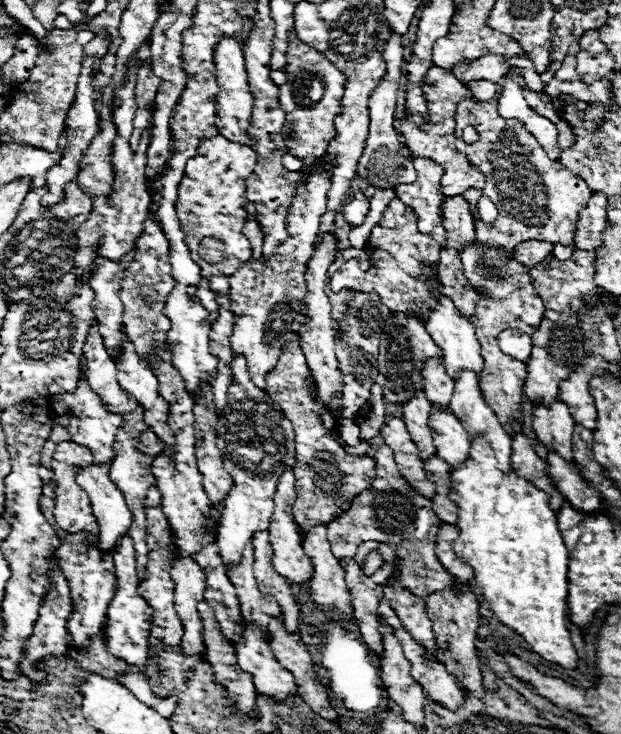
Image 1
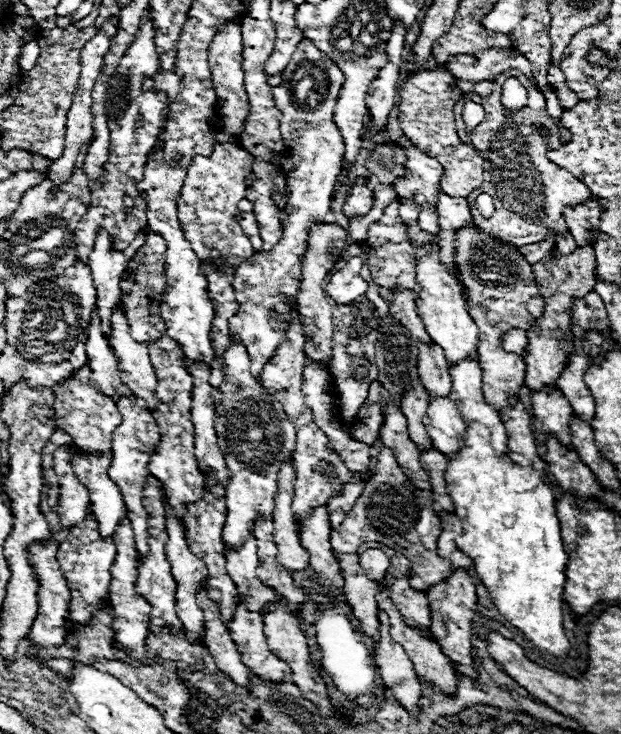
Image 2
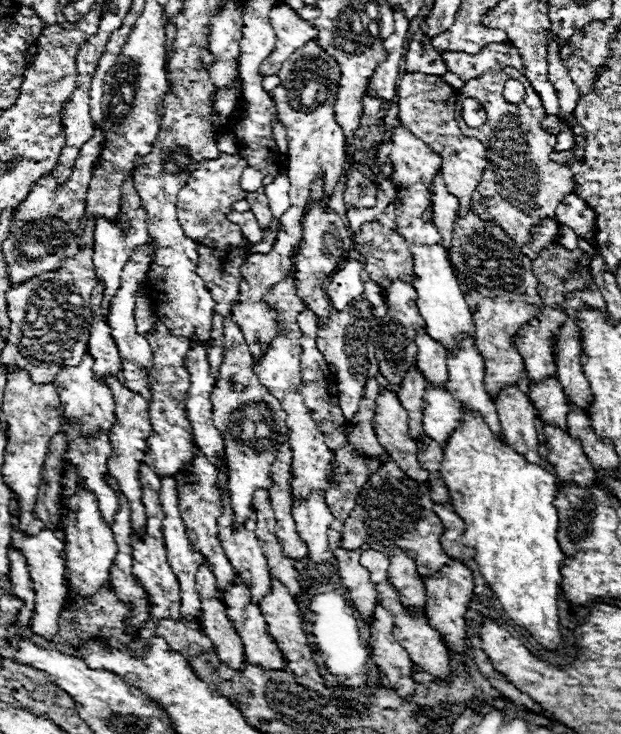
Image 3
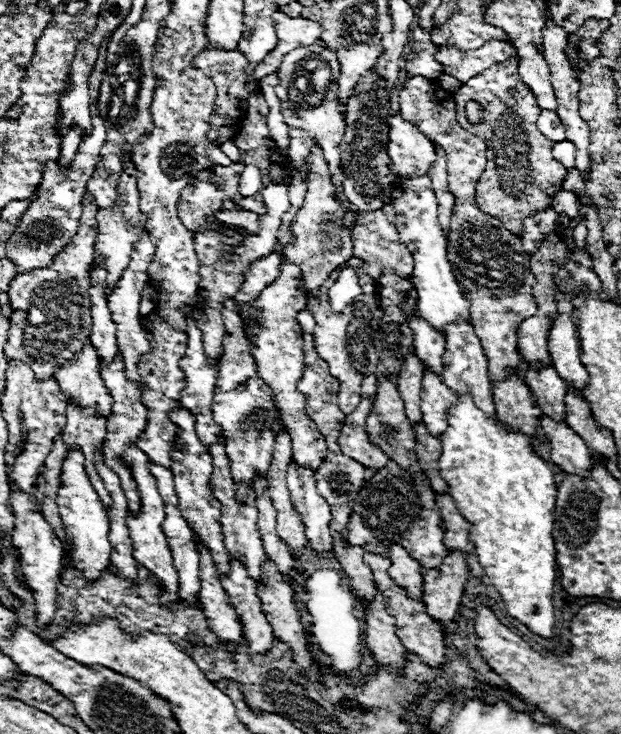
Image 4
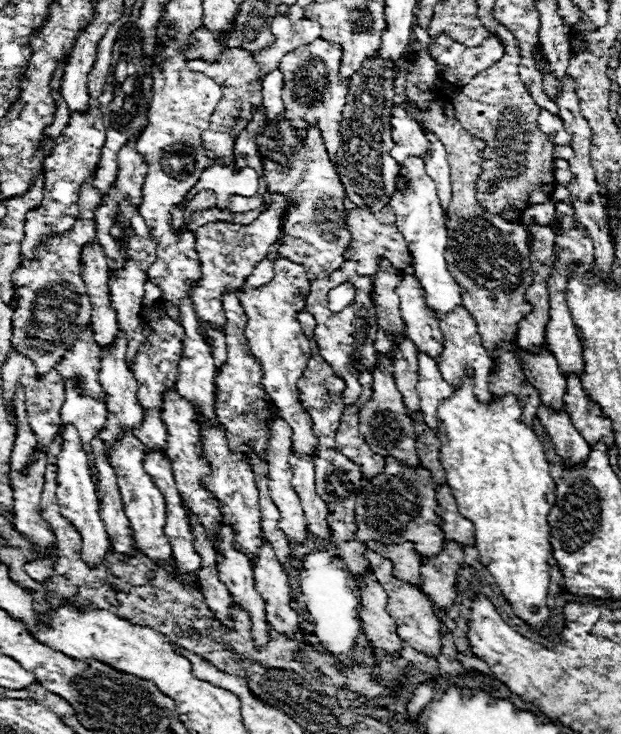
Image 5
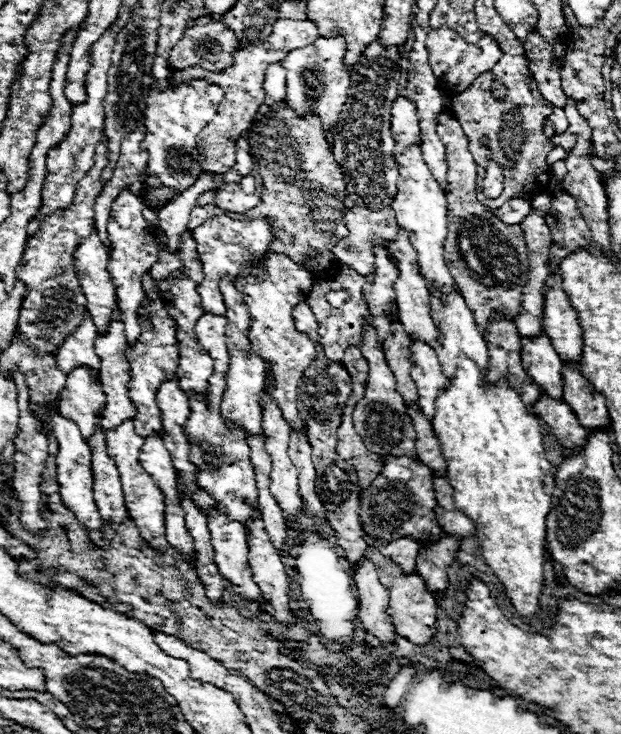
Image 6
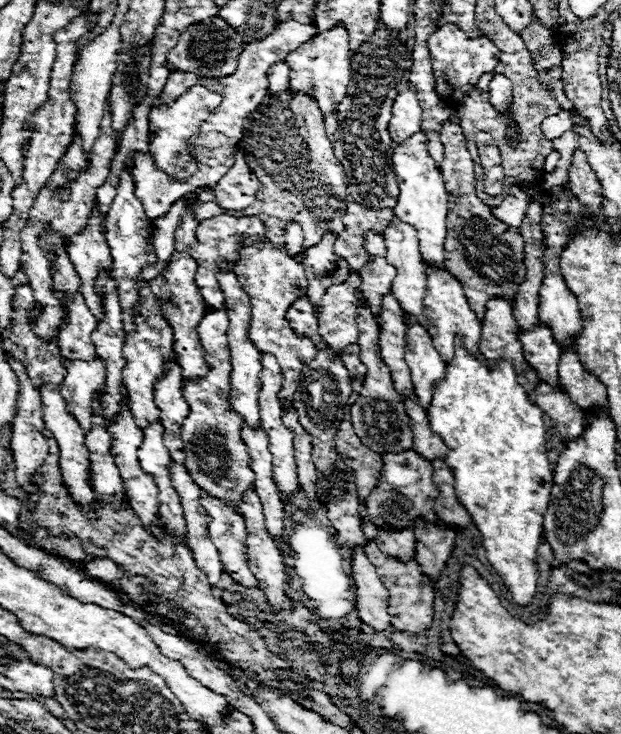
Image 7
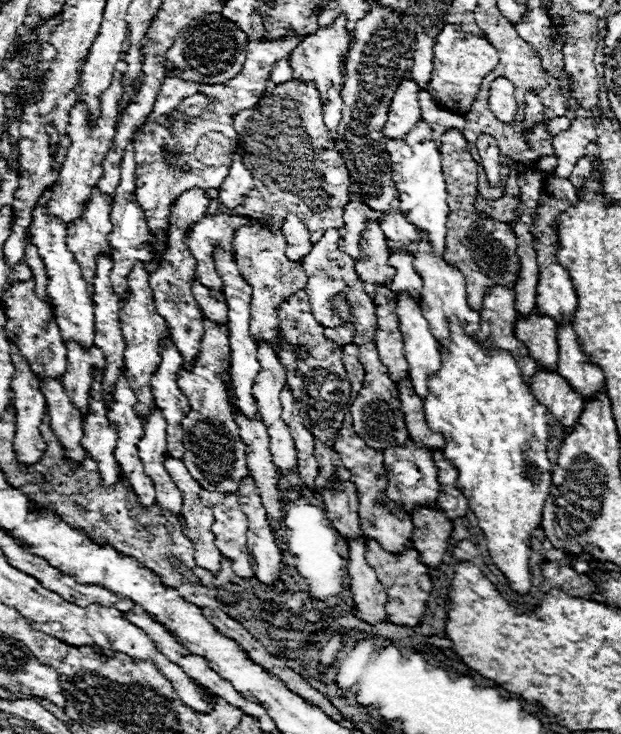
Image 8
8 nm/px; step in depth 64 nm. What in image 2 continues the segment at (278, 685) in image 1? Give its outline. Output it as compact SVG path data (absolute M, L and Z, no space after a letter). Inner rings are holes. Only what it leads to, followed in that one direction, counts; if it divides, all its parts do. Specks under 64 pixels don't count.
M236 596L236 612L230 624L232 638L242 654L242 662L258 674L262 680L278 682L290 680L290 668L268 646L264 636L264 622L258 612L250 612L244 604L244 596Z

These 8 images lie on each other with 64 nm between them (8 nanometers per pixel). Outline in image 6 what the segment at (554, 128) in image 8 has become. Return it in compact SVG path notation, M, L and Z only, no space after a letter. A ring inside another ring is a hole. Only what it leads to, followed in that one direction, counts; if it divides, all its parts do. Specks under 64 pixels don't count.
M554 108L552 116L548 116L548 122L552 124L552 126L544 126L544 132L546 132L548 138L552 138L554 134L560 134L560 132L568 130L568 118L566 118L566 114L560 108Z

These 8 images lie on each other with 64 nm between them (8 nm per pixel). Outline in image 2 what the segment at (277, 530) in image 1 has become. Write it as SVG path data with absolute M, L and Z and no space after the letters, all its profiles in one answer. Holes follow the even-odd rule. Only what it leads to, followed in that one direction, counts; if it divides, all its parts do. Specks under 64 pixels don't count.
M286 458L278 468L278 488L274 494L274 540L278 546L278 562L290 572L304 570L308 566L308 552L300 544L298 524L290 508L294 498L294 468Z

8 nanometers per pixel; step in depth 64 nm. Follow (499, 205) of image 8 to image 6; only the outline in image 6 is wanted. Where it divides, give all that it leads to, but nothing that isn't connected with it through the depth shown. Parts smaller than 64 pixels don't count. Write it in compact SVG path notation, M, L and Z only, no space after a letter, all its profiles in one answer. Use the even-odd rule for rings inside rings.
M514 196L512 200L508 200L508 202L504 202L500 208L496 208L494 210L494 214L504 222L504 224L520 224L526 216L528 216L528 212L530 212L530 198L528 196Z

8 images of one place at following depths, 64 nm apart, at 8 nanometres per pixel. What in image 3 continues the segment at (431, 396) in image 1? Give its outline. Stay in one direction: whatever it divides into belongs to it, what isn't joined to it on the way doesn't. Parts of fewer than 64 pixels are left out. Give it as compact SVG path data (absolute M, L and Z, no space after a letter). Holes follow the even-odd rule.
M418 328L416 332L416 366L424 374L428 382L434 382L438 386L446 386L448 372L446 372L446 348L432 336L428 336L426 328Z

